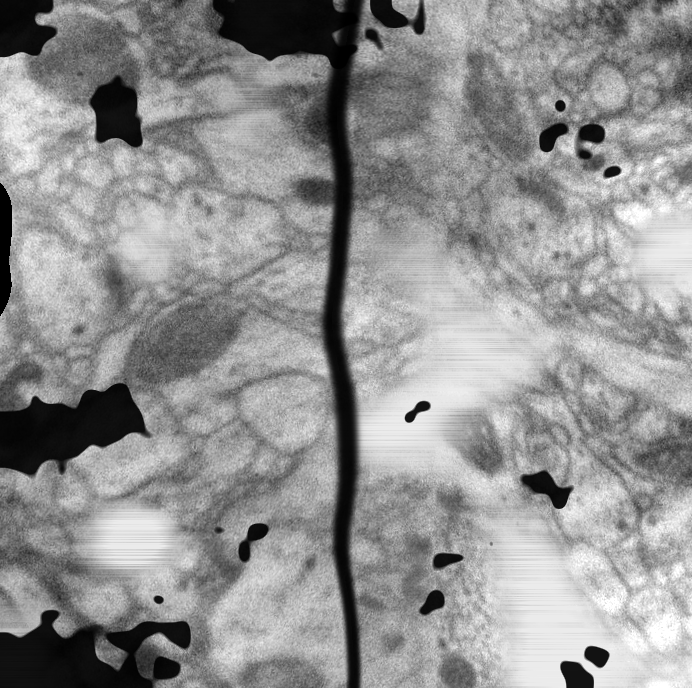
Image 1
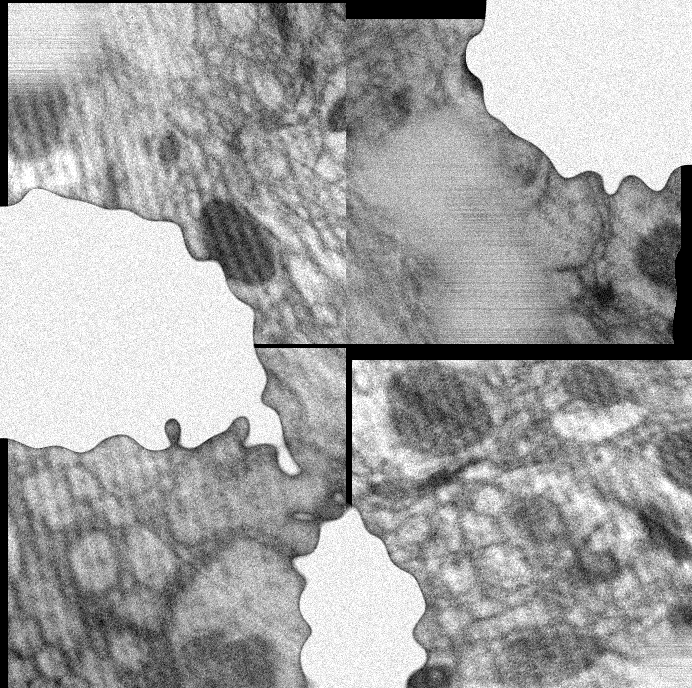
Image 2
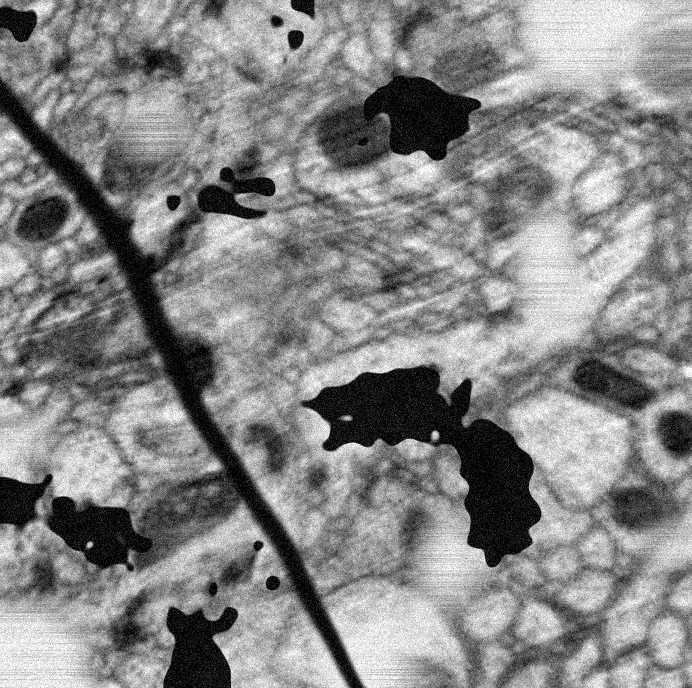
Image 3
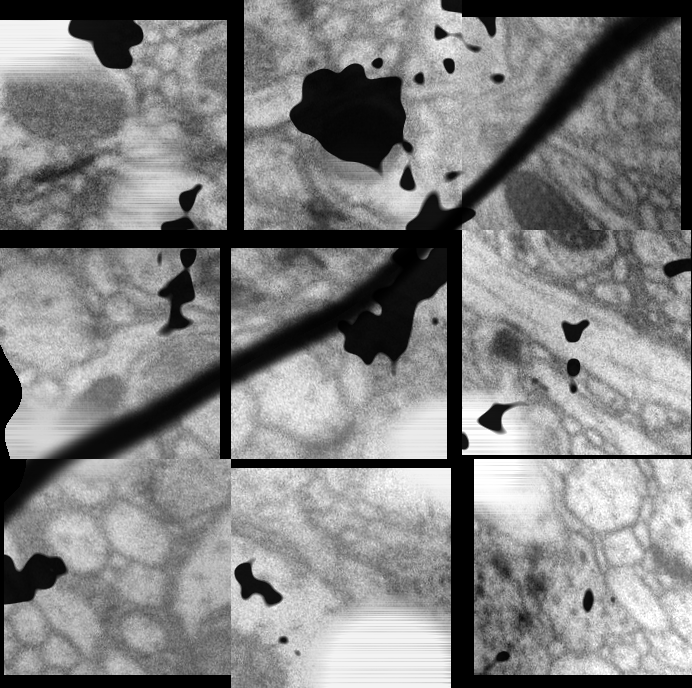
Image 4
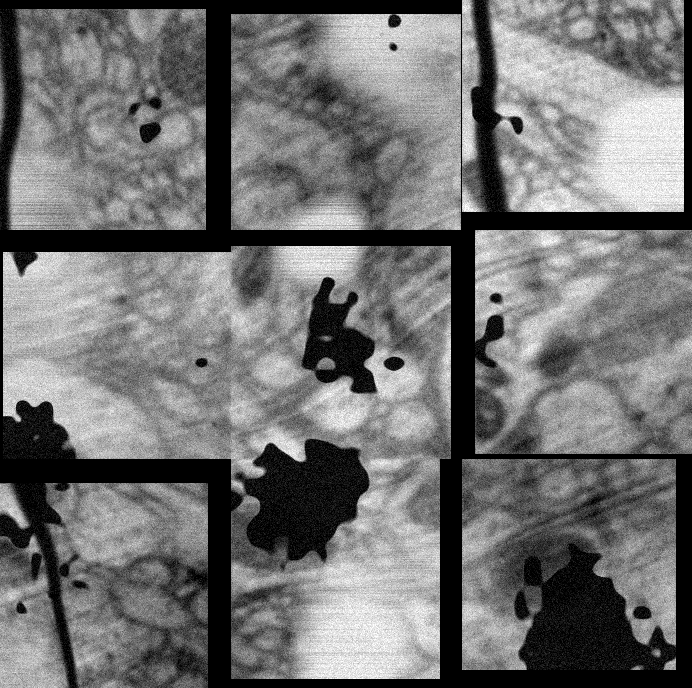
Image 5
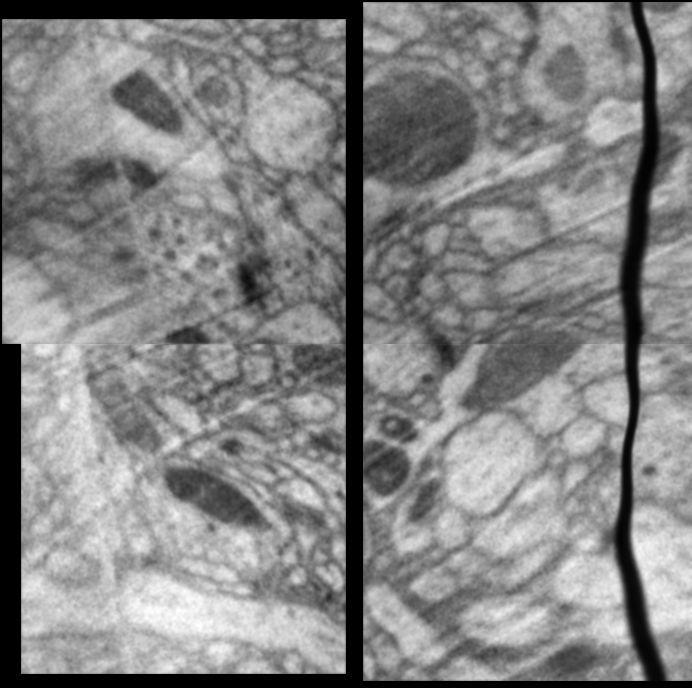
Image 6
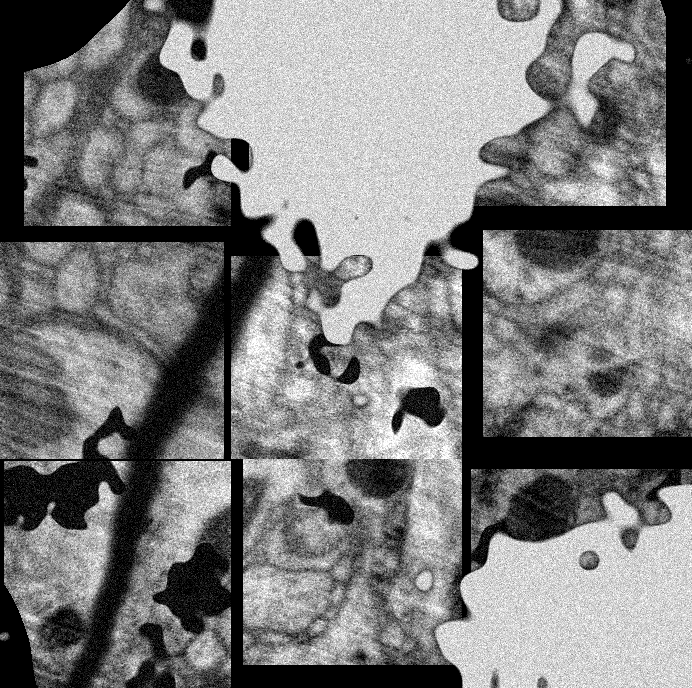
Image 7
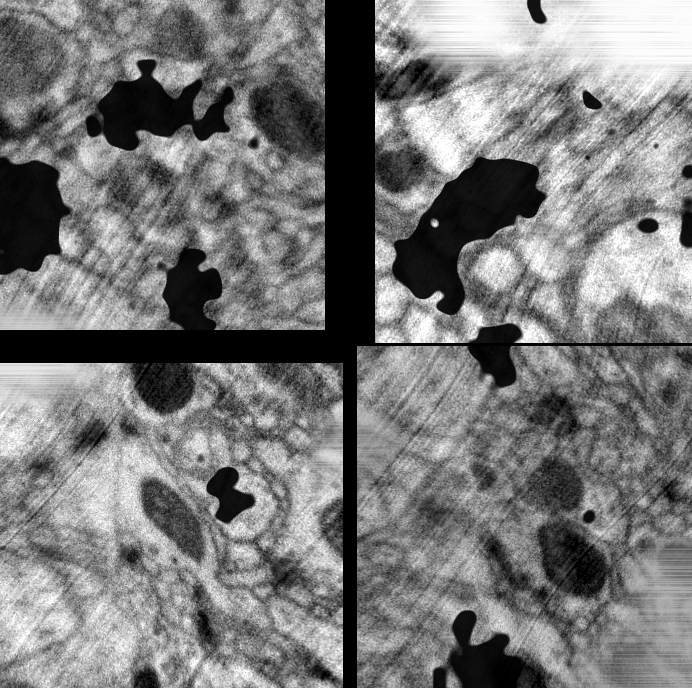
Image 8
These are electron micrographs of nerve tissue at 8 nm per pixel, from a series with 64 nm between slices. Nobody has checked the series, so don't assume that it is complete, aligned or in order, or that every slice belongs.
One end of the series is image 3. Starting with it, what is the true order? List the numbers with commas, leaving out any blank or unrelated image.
3, 8, 7, 2, 4, 5, 6, 1

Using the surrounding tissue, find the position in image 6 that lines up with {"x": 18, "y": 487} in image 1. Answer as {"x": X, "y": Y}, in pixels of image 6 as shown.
{"x": 397, "y": 527}

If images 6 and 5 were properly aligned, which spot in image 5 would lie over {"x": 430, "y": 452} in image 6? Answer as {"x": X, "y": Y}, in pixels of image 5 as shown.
{"x": 521, "y": 401}

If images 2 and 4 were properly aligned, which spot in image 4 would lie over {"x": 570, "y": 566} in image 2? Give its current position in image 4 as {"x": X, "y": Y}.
{"x": 211, "y": 278}

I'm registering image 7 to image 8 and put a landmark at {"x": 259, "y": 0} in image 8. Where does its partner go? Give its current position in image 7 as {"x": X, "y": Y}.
{"x": 607, "y": 167}

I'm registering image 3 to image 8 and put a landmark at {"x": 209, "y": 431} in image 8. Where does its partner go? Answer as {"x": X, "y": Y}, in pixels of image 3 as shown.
{"x": 155, "y": 392}

